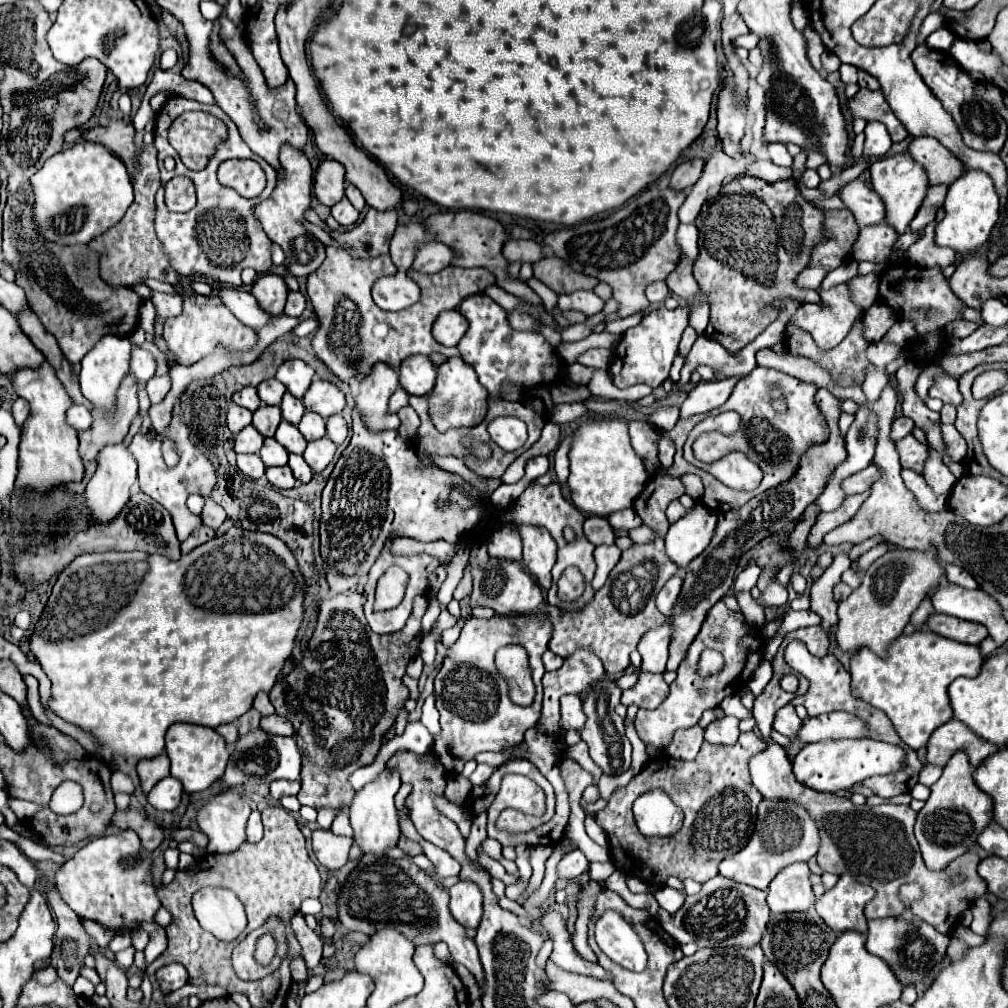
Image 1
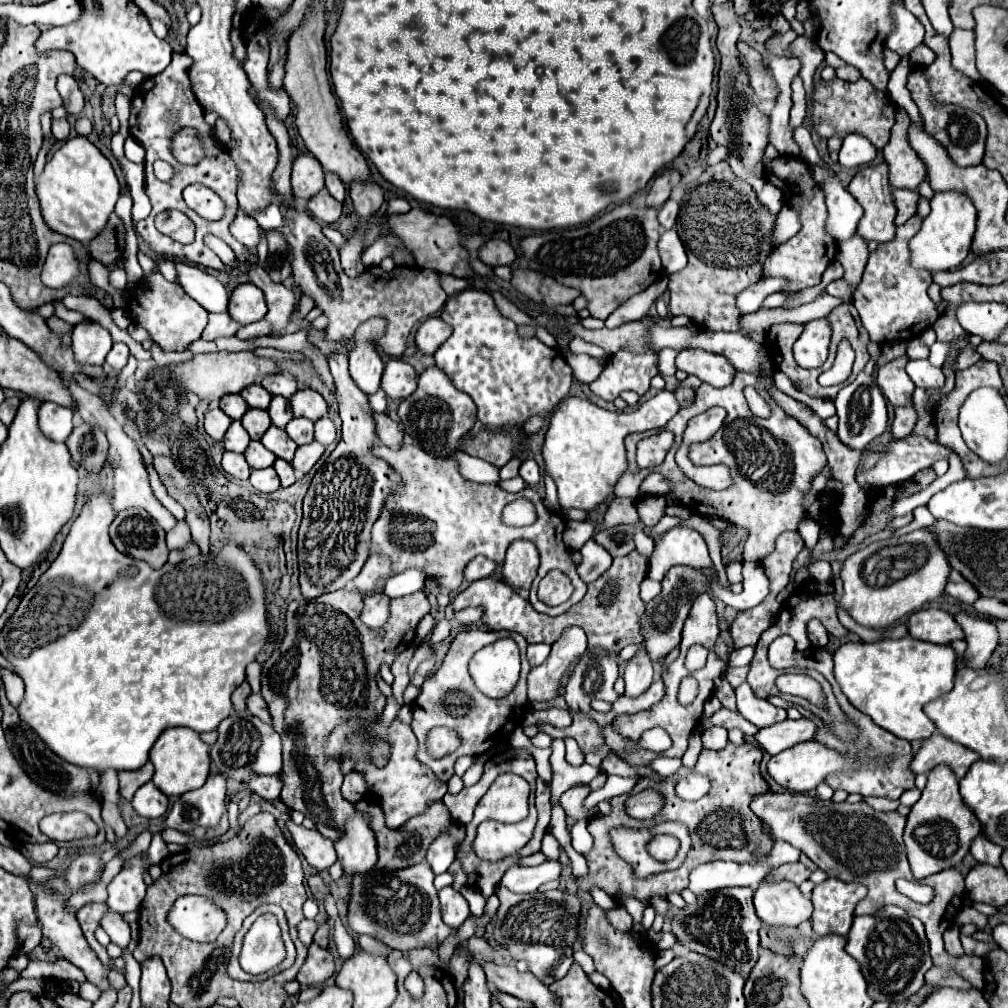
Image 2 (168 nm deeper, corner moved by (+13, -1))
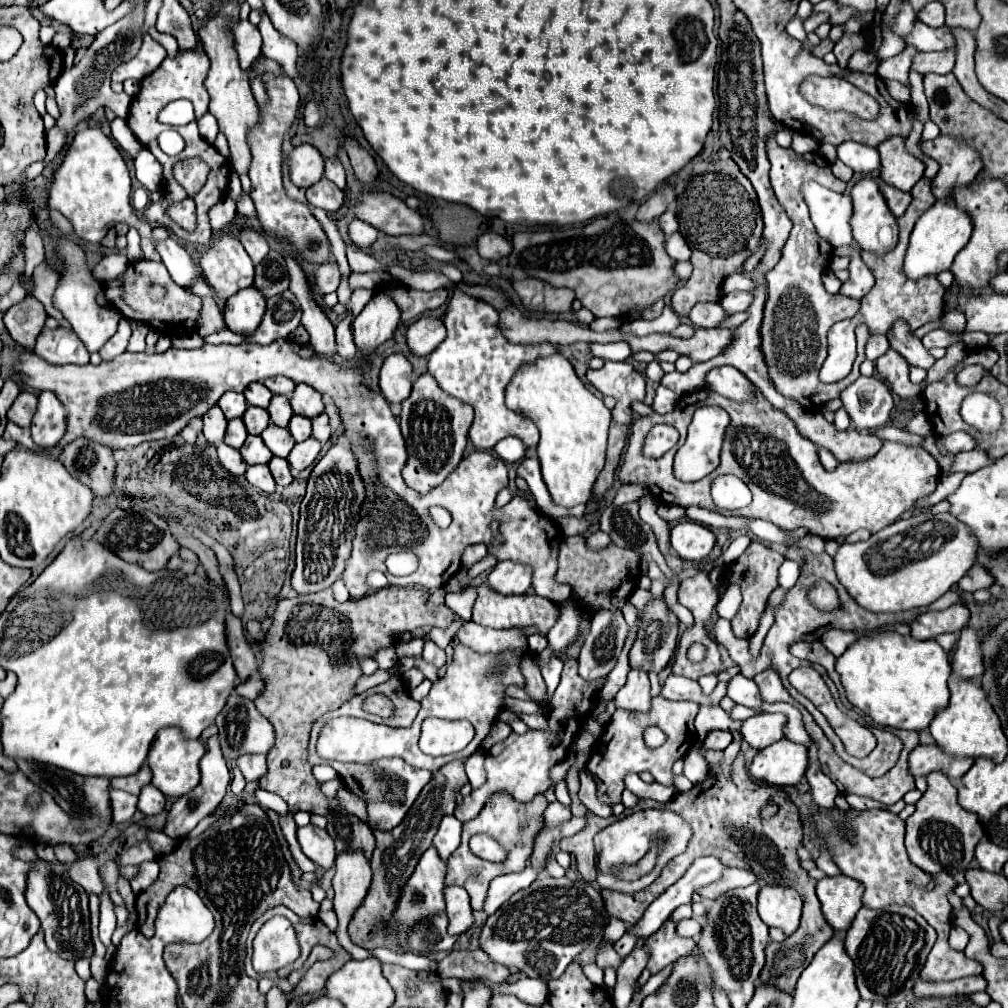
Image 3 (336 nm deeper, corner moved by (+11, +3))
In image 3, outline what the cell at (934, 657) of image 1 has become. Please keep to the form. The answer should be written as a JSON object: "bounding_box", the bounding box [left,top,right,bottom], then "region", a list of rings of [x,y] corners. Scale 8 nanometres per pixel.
{"bounding_box":[836,632,952,730],"region":[[[878,632],[870,638],[860,638],[854,642],[838,660],[836,672],[842,678],[842,686],[846,690],[848,700],[860,708],[862,712],[870,714],[876,724],[902,728],[902,730],[924,730],[930,726],[938,708],[944,708],[950,692],[948,692],[948,678],[952,674],[948,652],[936,640],[914,640],[912,636],[900,636],[896,632]]]}

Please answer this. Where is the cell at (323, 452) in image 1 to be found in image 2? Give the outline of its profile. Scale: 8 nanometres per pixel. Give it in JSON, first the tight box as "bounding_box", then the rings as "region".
{"bounding_box":[290,442,324,476],"region":[[[310,442],[310,444],[304,444],[304,446],[298,446],[296,454],[294,454],[294,460],[290,462],[292,468],[296,470],[298,476],[304,476],[310,472],[310,468],[318,462],[318,458],[324,454],[324,446],[320,442]]]}

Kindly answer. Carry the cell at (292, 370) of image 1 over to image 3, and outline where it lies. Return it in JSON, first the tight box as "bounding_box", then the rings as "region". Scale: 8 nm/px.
{"bounding_box":[264,376,296,396],"region":[[[286,376],[268,378],[268,380],[264,382],[264,386],[266,386],[272,394],[286,394],[286,396],[290,396],[290,394],[294,392],[294,388],[296,388],[296,384],[294,384],[290,378],[286,378]]]}

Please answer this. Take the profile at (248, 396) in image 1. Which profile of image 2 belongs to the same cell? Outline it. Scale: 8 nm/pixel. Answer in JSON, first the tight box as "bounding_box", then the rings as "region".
{"bounding_box":[220,394,248,420],"region":[[[228,394],[220,400],[220,408],[232,418],[232,420],[240,420],[244,416],[244,412],[248,410],[248,404],[244,402],[244,398],[240,394]]]}

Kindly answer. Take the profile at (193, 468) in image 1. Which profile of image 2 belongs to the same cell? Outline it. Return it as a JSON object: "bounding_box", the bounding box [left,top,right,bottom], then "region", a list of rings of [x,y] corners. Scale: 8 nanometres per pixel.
{"bounding_box":[166,520,190,550],"region":[[[184,520],[178,522],[178,526],[166,534],[166,542],[168,542],[170,550],[184,550],[184,546],[188,546],[188,542],[190,542],[188,524]]]}

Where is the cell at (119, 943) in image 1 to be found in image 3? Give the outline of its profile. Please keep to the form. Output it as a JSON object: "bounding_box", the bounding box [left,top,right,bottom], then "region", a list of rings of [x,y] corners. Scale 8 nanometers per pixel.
{"bounding_box":[99,879,117,946],"region":[[[103,879],[102,882],[104,884],[104,894],[100,898],[100,916],[99,916],[99,938],[106,944],[106,946],[110,946],[110,938],[112,938],[112,934],[114,934],[114,930],[116,930],[117,920],[114,913],[114,904],[110,899],[109,890]]]}

